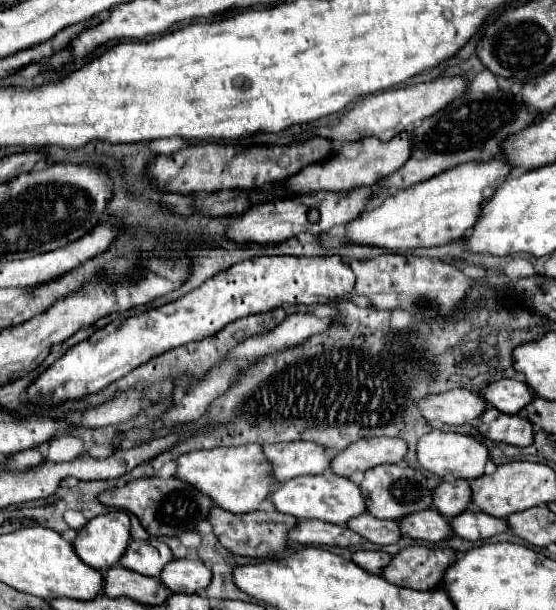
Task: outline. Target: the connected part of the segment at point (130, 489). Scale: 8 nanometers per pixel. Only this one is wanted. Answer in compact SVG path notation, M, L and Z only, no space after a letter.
M170 477L170 479L136 479L126 483L120 489L110 489L98 495L98 501L102 505L122 509L128 513L134 513L142 527L152 535L152 537L168 537L168 535L180 535L182 531L190 531L196 527L196 521L206 519L208 509L212 507L212 501L202 495L198 489L190 487L188 483Z

